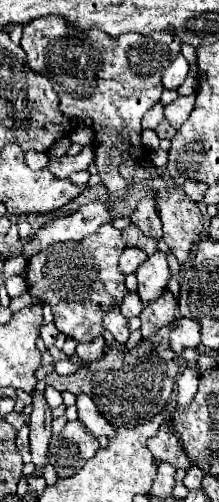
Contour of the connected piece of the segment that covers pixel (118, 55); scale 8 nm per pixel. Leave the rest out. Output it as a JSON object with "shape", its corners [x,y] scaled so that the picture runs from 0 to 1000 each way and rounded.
{"shape":[[[192,32],[146,40],[146,48],[110,48],[110,68],[91,80],[91,92],[110,96],[128,112],[128,127],[155,143],[210,147],[237,163],[237,175],[274,191],[274,223],[329,243],[329,239],[420,239],[429,255],[429,299],[438,299],[438,335],[466,355],[466,363],[493,371],[511,390],[566,390],[584,382],[584,363],[548,351],[548,307],[603,303],[621,311],[658,311],[667,299],[648,291],[648,251],[639,239],[676,215],[694,215],[731,191],[740,191],[740,139],[822,108],[831,84],[767,68],[767,64],[712,64],[685,72],[658,68],[566,68],[566,72],[493,72],[484,64],[457,64],[447,56],[420,56],[420,64],[365,64],[365,56],[311,56],[274,32]]]}

